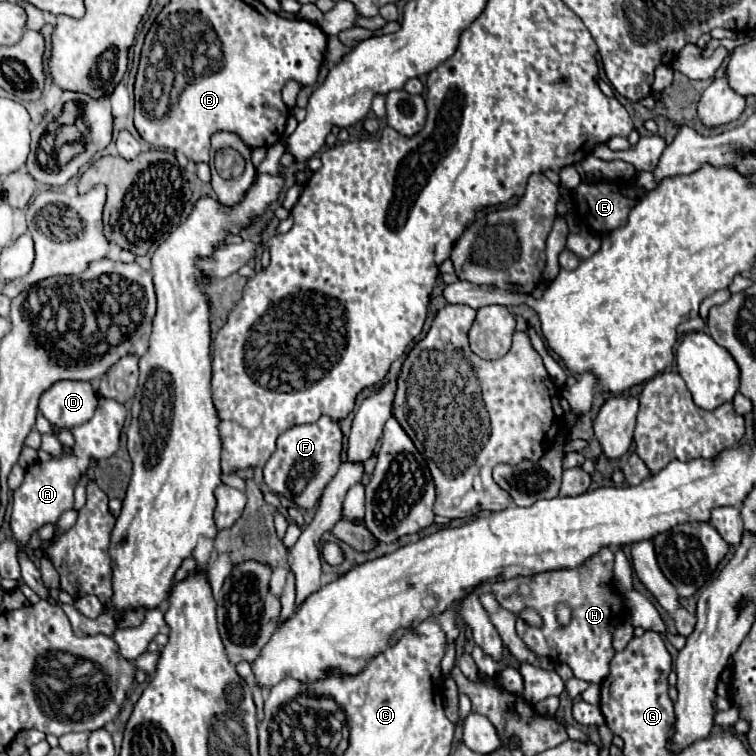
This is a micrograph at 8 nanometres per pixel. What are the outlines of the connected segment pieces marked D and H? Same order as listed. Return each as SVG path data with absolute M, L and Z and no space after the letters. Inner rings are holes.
M58 381L40 397L42 415L58 427L86 423L98 405L98 395L88 381Z
M602 547L596 555L592 555L592 559L588 559L584 565L576 569L558 569L536 573L532 577L502 579L496 581L490 589L504 609L520 613L524 607L532 607L542 615L544 619L542 629L530 627L522 619L516 621L516 633L530 651L534 651L536 655L546 655L554 663L570 665L576 679L602 683L602 679L608 675L610 659L614 657L612 633L616 625L626 617L624 601L620 593L614 589L612 581L614 581L614 551L610 547ZM520 585L530 587L528 597L520 593ZM560 601L568 603L568 607L572 609L572 619L566 627L556 625L554 609L556 603Z

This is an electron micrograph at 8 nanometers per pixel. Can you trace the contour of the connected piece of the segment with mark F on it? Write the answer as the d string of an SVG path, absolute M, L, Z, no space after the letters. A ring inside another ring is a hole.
M320 417L318 423L294 425L278 437L276 451L264 465L264 481L274 491L294 501L302 509L314 509L324 495L324 487L334 479L340 467L342 431L336 421Z

